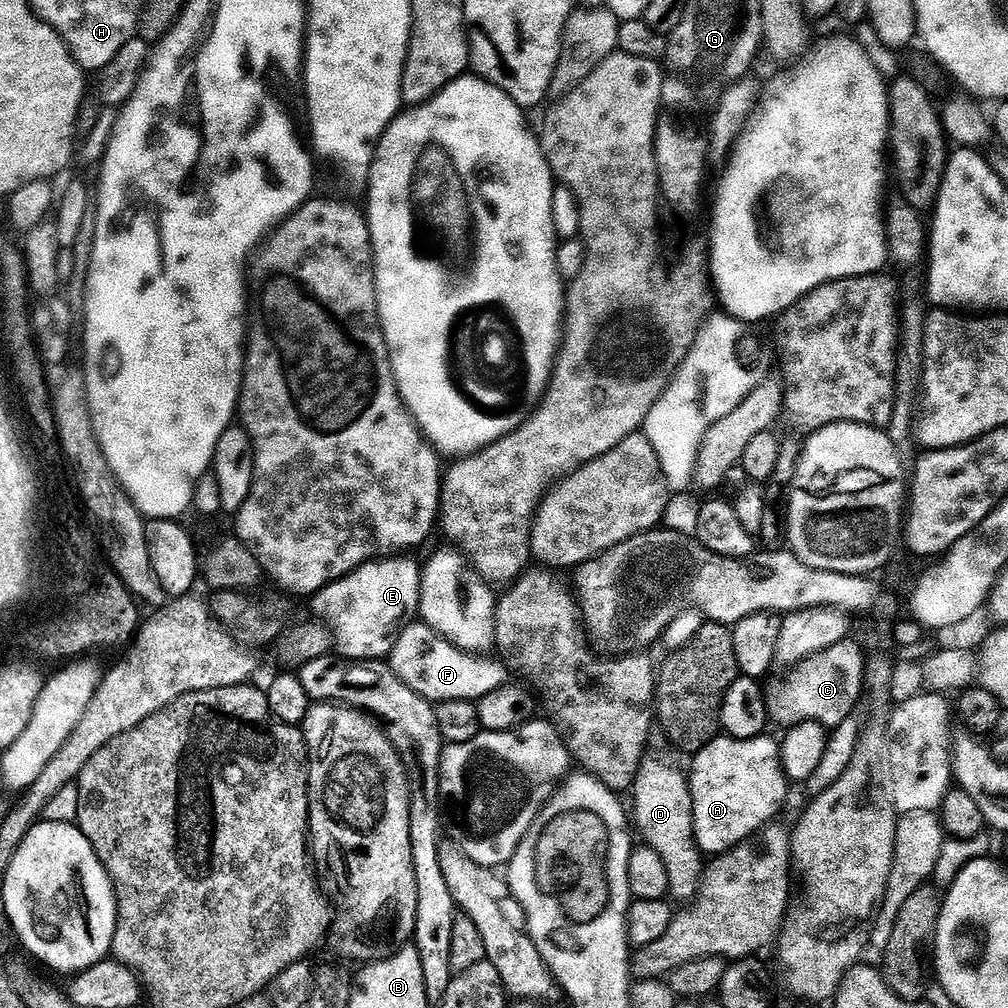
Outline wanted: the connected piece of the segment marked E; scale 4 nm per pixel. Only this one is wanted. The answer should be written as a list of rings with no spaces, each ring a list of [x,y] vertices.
[[[393,554],[375,560],[354,570],[332,584],[328,584],[318,593],[315,614],[321,621],[327,622],[336,633],[336,647],[345,660],[384,660],[391,657],[401,632],[417,619],[420,610],[421,565],[415,564],[408,554]]]

